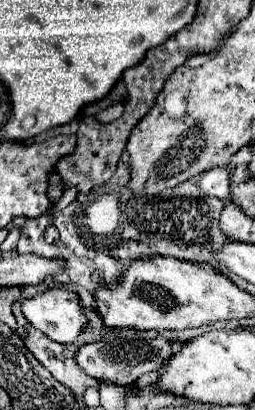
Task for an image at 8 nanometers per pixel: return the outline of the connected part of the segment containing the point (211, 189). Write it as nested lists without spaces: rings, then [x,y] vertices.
[[[215,167],[211,171],[207,171],[201,181],[201,191],[207,193],[207,195],[215,195],[223,201],[231,201],[233,195],[231,195],[231,173],[223,167]]]

